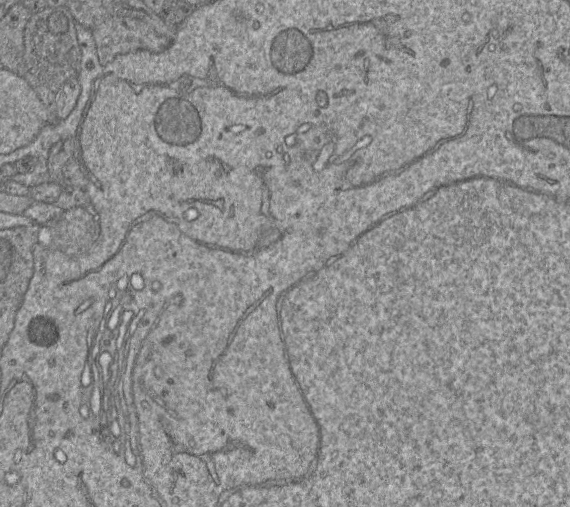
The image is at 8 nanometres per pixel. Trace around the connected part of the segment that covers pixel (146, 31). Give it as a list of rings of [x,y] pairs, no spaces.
[[[128,16],[108,17],[91,32],[103,67],[118,55],[138,50],[161,53],[171,43],[144,21]]]

